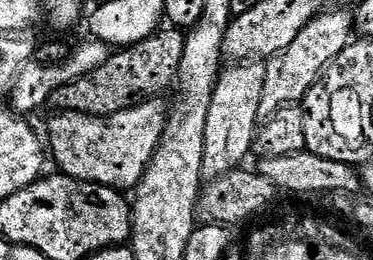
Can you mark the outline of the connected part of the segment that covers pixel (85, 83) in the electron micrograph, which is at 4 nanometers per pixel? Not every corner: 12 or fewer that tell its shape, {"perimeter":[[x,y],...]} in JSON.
{"perimeter":[[162,28],[51,95],[54,114],[110,117],[177,80],[185,33]]}

